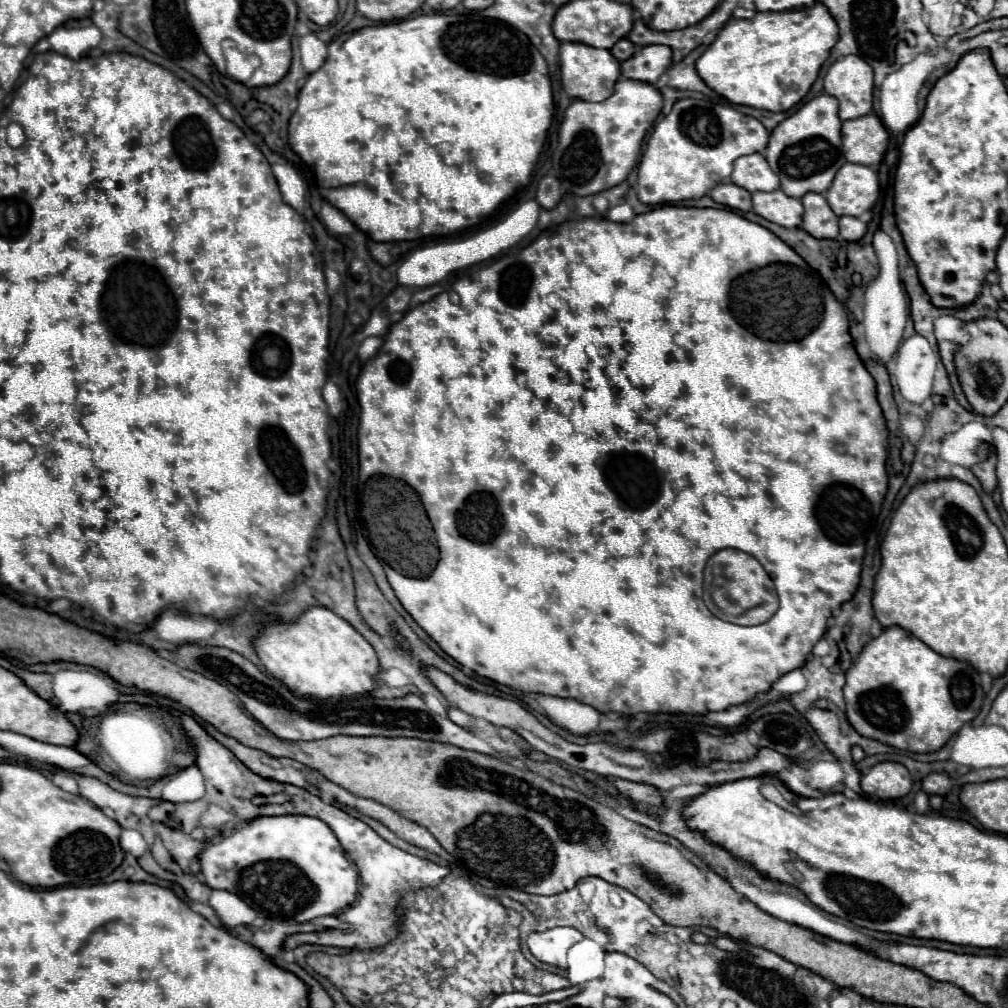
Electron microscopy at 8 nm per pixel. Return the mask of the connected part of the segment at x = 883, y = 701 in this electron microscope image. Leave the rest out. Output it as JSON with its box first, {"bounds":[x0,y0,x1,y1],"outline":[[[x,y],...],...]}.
{"bounds":[843,626,983,752],"outline":[[[889,626],[881,636],[865,644],[859,658],[847,670],[847,684],[843,686],[843,694],[847,702],[847,718],[861,736],[907,752],[939,750],[965,722],[977,716],[983,702],[981,674],[969,662],[937,654],[901,626]]]}

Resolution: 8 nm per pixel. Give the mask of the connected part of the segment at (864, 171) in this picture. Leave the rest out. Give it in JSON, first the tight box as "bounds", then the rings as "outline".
{"bounds":[825,162,879,216],"outline":[[[845,162],[825,198],[837,216],[861,216],[879,198],[877,172],[871,166]]]}

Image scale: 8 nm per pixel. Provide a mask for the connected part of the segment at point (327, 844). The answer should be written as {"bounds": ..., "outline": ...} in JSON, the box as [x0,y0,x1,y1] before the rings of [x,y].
{"bounds":[201,816,359,922],"outline":[[[261,816],[249,822],[247,828],[235,830],[221,842],[209,844],[201,856],[201,872],[205,884],[217,890],[229,890],[241,896],[259,914],[271,918],[285,918],[295,922],[309,922],[319,916],[339,914],[351,906],[359,892],[359,872],[347,860],[337,836],[331,828],[313,816]]]}

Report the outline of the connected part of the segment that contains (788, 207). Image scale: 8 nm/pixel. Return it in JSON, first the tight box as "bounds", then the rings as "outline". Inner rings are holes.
{"bounds":[753,190,803,228],"outline":[[[781,190],[773,192],[753,192],[753,210],[769,222],[785,228],[801,226],[803,204],[799,198],[785,196]]]}

